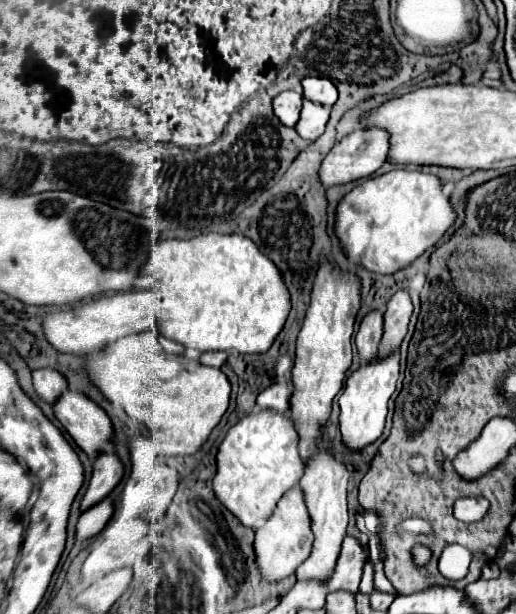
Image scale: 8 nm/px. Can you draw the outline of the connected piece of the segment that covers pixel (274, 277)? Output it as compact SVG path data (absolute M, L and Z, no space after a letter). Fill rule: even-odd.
M209 233L209 235L199 235L193 239L169 239L169 241L159 241L151 255L147 257L145 265L141 267L139 275L151 275L155 279L153 283L153 291L159 295L159 307L161 307L161 319L163 319L163 335L167 335L169 339L195 339L195 351L237 351L241 355L249 353L265 353L275 337L279 335L279 331L283 329L287 315L291 311L291 303L289 303L289 291L279 275L279 269L257 249L255 243L251 243L251 239L247 239L245 235L219 235L219 233Z

